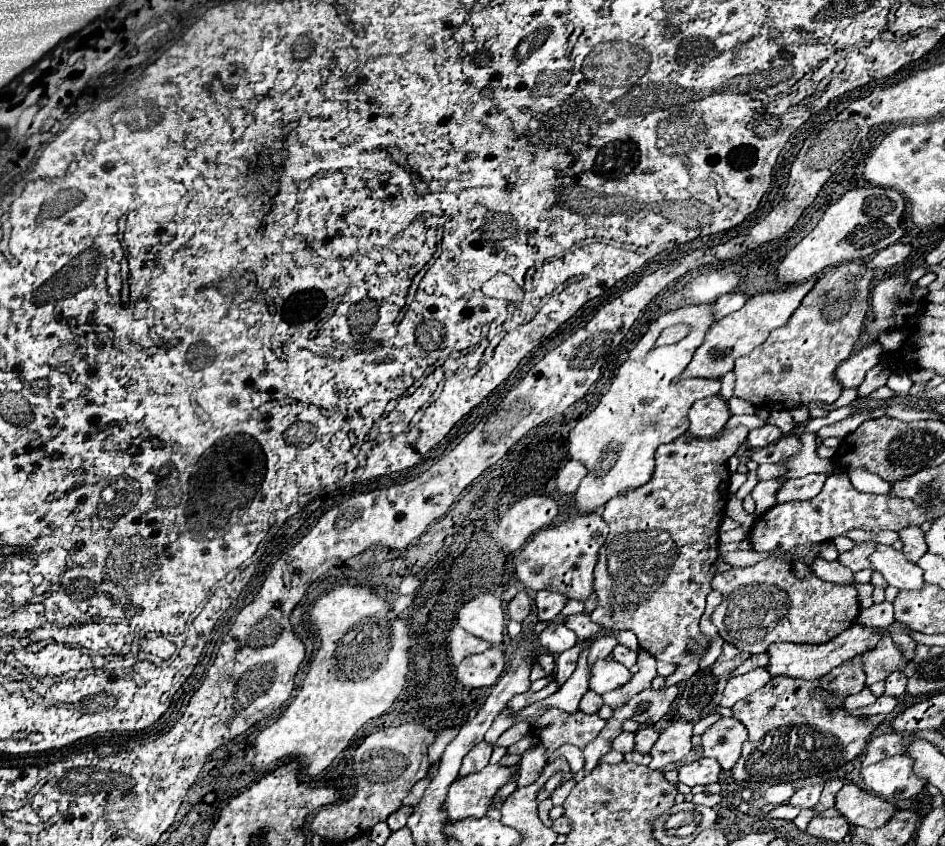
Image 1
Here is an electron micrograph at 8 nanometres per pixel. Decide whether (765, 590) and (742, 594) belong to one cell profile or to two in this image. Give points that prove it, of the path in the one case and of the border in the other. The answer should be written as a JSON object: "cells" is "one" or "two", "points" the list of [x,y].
{"cells":"one","points":[[753,589]]}

